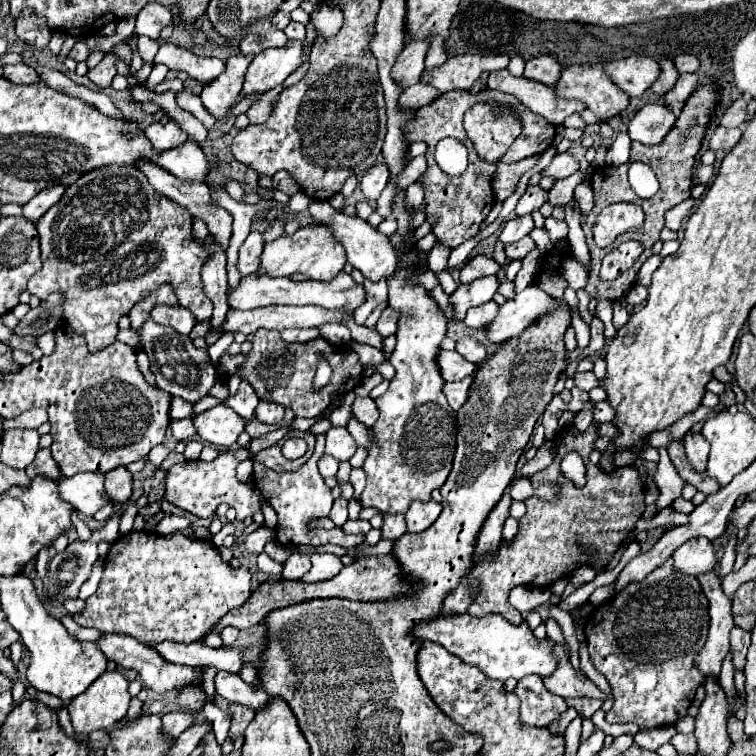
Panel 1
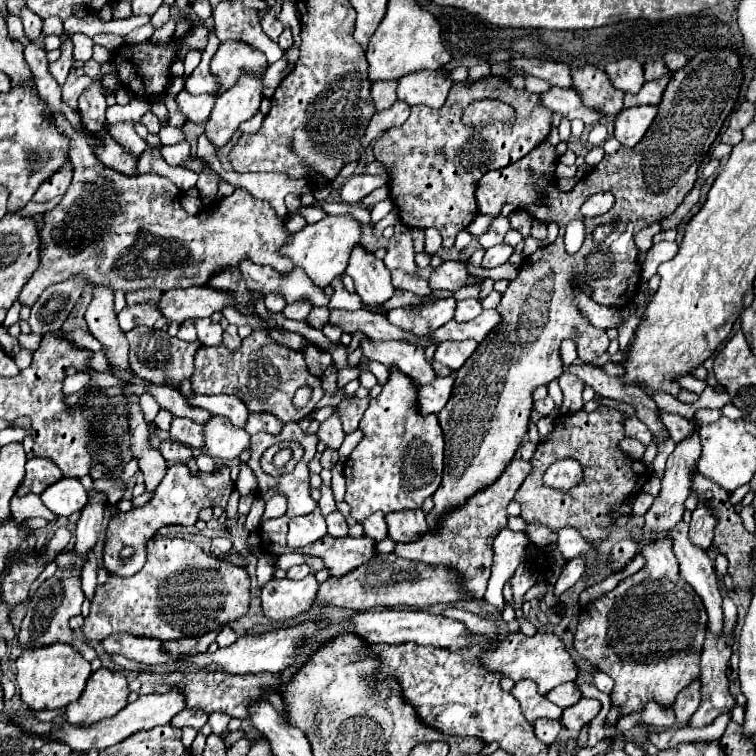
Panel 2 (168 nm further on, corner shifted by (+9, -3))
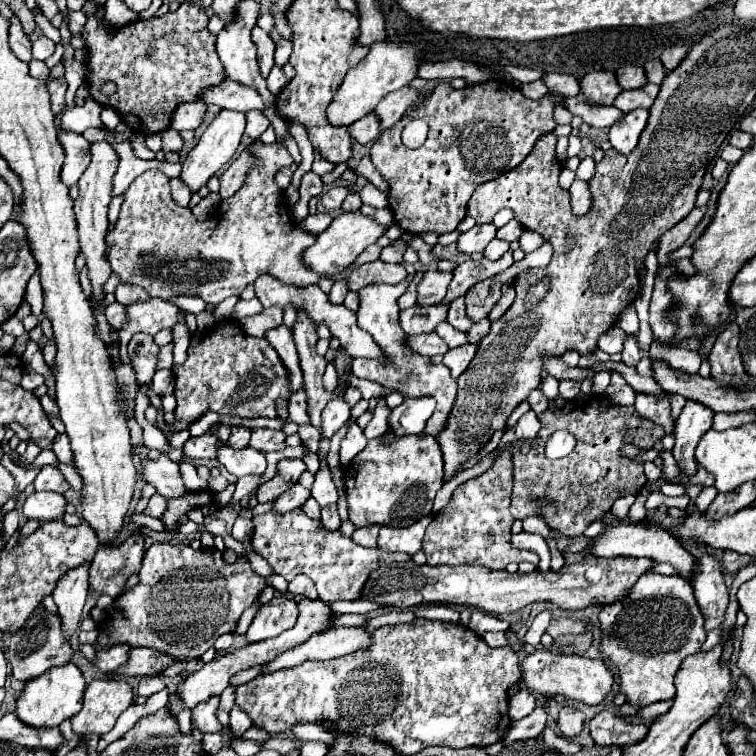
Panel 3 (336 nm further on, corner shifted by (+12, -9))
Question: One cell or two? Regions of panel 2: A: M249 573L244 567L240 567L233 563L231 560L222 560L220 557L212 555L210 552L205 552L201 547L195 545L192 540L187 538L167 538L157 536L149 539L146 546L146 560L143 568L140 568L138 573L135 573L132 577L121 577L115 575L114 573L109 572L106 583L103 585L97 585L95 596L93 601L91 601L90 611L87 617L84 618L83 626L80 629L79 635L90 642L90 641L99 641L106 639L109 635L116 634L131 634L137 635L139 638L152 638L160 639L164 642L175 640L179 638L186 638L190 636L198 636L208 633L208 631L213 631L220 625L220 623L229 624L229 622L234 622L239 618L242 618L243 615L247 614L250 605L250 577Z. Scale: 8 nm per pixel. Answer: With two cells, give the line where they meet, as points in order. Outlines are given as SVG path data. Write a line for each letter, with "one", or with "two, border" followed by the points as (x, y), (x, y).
A: one

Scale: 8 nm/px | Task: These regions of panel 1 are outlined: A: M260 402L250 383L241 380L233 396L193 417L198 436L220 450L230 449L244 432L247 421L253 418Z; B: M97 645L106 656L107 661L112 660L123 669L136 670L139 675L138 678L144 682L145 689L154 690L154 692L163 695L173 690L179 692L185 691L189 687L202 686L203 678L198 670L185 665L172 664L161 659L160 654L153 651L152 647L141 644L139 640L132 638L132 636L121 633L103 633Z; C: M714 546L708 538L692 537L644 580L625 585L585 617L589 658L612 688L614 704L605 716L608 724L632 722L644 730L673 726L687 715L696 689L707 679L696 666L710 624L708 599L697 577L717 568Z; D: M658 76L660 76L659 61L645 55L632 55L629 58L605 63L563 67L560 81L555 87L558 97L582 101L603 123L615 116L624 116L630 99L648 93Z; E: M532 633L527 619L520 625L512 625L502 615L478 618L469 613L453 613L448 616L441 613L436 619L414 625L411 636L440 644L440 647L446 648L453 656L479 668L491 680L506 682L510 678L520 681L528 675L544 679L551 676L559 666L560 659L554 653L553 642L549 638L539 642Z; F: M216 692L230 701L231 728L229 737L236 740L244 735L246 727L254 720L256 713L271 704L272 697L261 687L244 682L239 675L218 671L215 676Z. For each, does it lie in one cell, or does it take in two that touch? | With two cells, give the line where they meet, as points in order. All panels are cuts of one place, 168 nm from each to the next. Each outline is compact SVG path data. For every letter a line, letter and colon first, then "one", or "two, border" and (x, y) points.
A: two, border (223, 403), (235, 411), (247, 420)
B: one
C: two, border (671, 556), (674, 567), (677, 570), (696, 577)
D: two, border (603, 63), (602, 67), (609, 78), (631, 97)
E: one
F: two, border (231, 703), (240, 703), (245, 707), (249, 707), (255, 713)

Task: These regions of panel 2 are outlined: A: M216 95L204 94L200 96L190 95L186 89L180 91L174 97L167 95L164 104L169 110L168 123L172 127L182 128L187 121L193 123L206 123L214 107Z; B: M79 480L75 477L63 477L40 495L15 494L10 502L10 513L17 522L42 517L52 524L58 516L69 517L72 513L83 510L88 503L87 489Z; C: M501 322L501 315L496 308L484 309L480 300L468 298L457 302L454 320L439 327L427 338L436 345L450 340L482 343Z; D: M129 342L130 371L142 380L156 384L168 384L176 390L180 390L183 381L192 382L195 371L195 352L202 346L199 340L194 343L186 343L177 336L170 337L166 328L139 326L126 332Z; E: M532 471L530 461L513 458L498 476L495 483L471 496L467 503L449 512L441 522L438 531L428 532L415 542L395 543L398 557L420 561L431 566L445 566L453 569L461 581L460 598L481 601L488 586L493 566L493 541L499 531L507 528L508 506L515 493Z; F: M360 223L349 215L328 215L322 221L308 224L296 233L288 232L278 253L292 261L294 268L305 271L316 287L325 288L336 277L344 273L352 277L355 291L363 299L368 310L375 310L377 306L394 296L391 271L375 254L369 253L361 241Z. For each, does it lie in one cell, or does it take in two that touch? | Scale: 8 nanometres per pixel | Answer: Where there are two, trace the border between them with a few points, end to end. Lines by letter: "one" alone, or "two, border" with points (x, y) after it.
A: two, border (174, 97), (175, 106), (188, 120)
B: two, border (40, 495), (41, 501), (57, 516)
C: two, border (484, 309), (466, 322), (454, 320)
D: one
E: one
F: two, border (359, 244), (350, 251), (345, 272)

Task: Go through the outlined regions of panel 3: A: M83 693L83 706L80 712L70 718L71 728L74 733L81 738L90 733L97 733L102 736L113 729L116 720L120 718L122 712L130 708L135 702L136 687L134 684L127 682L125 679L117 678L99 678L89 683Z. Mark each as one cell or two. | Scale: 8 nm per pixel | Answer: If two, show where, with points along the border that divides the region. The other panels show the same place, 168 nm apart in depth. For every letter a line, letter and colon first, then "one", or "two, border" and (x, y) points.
A: one

